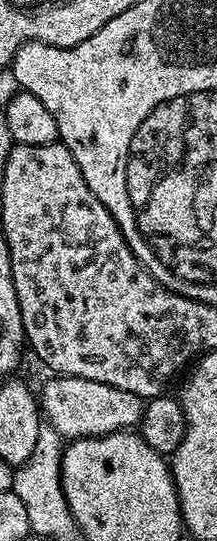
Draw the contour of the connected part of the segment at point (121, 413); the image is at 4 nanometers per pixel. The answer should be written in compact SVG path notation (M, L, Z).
M55 375L50 379L54 380L48 381L40 391L40 411L67 441L134 430L141 425L143 397L104 382L92 382L88 378Z

